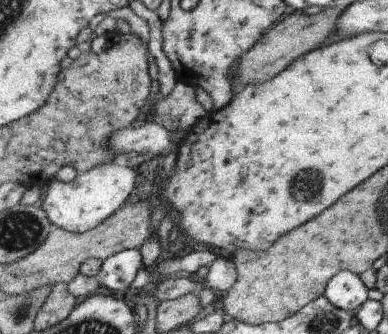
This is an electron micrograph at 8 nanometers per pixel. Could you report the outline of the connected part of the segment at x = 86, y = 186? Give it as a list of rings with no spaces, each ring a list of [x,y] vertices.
[[[111,161],[101,163],[93,169],[79,173],[69,182],[61,182],[53,177],[47,182],[43,208],[54,227],[70,232],[86,232],[101,225],[108,217],[129,203],[129,197],[137,185],[135,169],[130,162]]]

